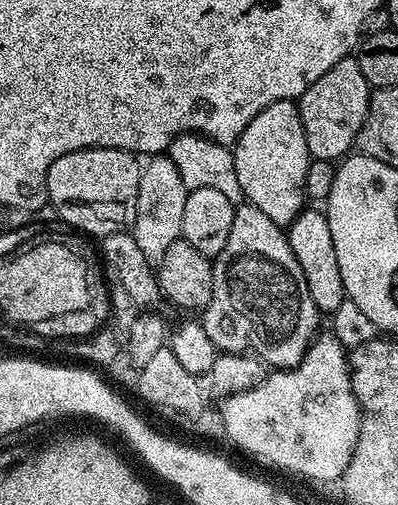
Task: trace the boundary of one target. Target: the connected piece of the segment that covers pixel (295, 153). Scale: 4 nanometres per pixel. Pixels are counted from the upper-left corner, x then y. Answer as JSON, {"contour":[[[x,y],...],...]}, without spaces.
{"contour":[[[283,100],[266,106],[266,110],[254,117],[246,130],[242,130],[231,153],[241,197],[258,206],[270,222],[281,226],[294,223],[296,216],[306,208],[304,183],[310,163],[299,103]]]}

